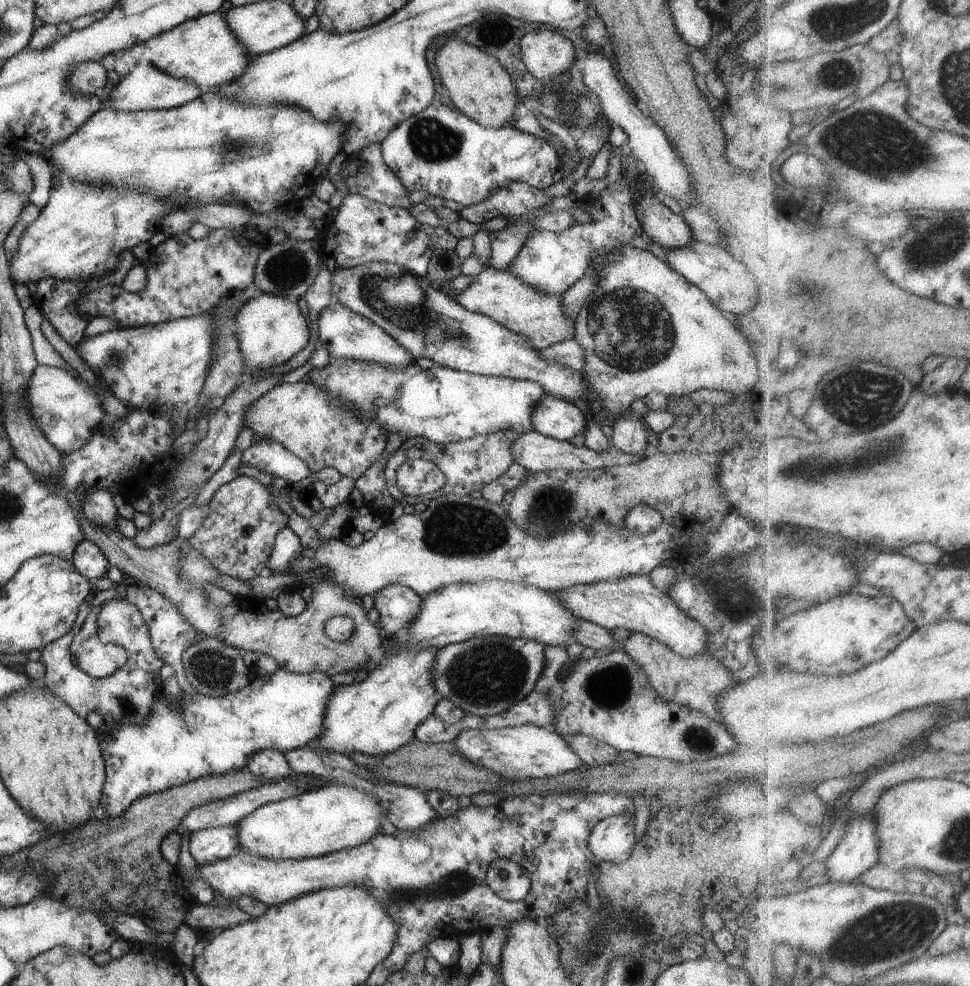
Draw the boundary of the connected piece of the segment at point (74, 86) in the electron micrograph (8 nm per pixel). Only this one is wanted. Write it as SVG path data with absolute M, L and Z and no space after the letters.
M82 61L76 64L67 78L67 87L73 93L96 95L108 84L107 70L101 63Z

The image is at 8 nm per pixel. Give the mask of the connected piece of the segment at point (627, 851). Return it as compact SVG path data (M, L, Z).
M614 815L592 827L588 837L588 848L593 852L595 860L610 861L620 864L628 860L635 845L634 817Z

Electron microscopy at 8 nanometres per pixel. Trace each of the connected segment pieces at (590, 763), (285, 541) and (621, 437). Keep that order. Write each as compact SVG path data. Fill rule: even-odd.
M568 734L562 738L578 754L578 758L582 760L584 767L608 766L608 764L614 763L619 753L601 740L584 734L574 734L574 736Z
M286 526L276 534L266 568L270 570L271 574L287 572L289 562L292 559L297 559L302 551L303 546L301 545L300 538L294 534L294 531L290 527Z
M634 414L630 418L622 416L616 420L612 428L612 445L632 456L638 456L638 454L647 456L650 446L649 429L642 418Z

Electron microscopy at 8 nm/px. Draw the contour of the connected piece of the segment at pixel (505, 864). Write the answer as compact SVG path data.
M496 859L490 864L486 884L502 899L517 901L529 893L531 880L519 864L508 859Z

